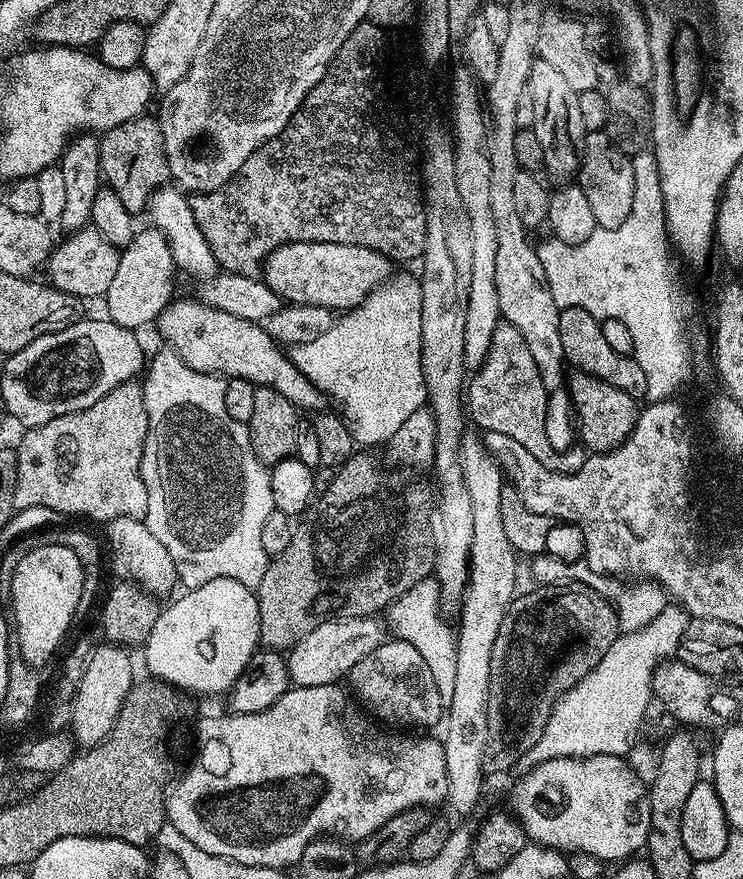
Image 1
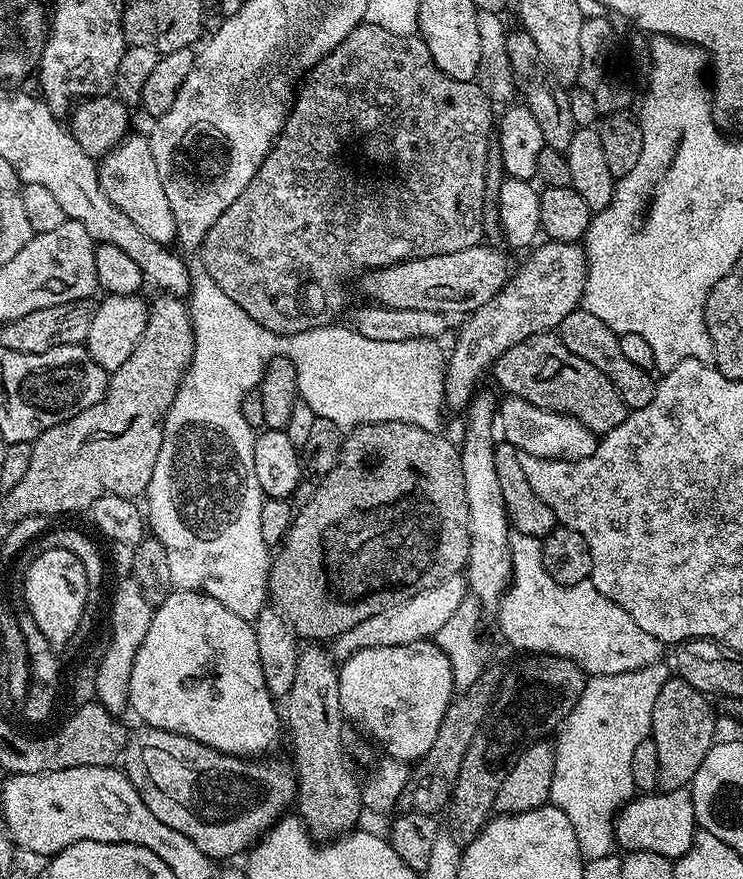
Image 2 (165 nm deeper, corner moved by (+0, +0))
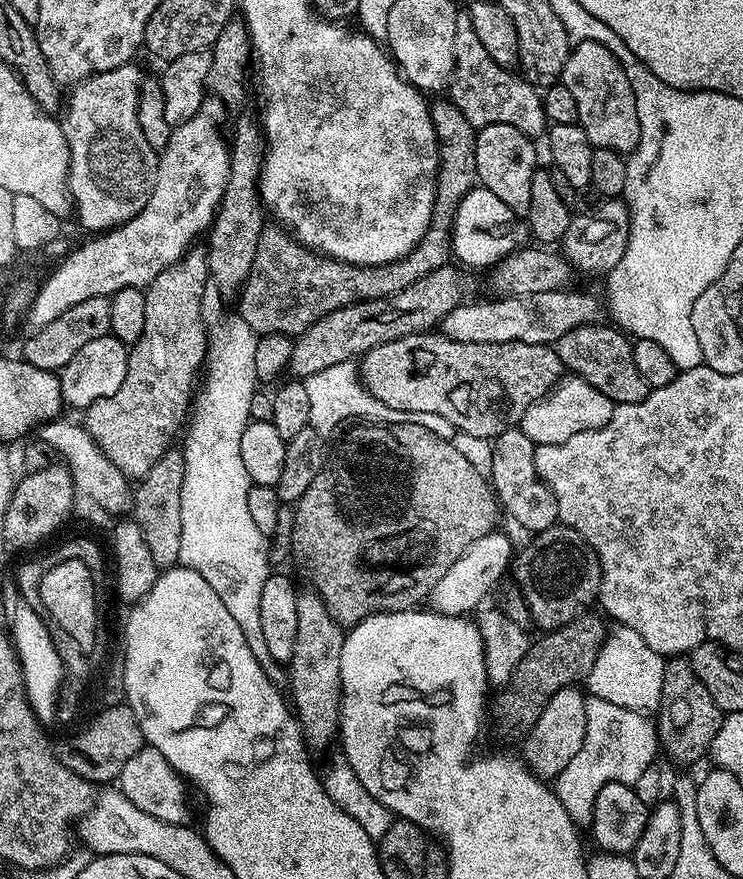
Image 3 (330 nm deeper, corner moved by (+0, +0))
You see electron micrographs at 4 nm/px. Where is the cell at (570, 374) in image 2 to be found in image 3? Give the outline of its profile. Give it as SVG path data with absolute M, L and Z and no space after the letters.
M436 330L415 332L406 338L382 342L382 346L374 346L364 353L358 367L360 379L368 393L378 398L387 408L413 414L438 414L440 418L446 418L449 426L487 441L501 436L507 428L513 427L535 400L541 400L556 387L565 371L555 347L547 344L463 344Z

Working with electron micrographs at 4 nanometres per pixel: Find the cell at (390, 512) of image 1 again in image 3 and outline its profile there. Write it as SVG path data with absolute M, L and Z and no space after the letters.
M360 422L357 428L352 428L340 440L332 461L325 463L314 482L310 482L310 490L302 494L298 501L300 508L296 512L296 525L292 528L292 548L300 556L305 556L312 563L312 580L315 591L326 602L330 614L342 626L351 626L364 623L367 616L374 616L380 613L400 614L405 610L412 610L417 607L419 600L427 601L431 597L434 586L442 579L442 574L462 558L464 551L478 538L493 531L497 527L496 512L498 513L498 501L496 493L492 491L489 477L478 474L462 454L452 445L451 439L445 438L439 432L426 430L426 426L418 423L411 424L389 424L387 422Z

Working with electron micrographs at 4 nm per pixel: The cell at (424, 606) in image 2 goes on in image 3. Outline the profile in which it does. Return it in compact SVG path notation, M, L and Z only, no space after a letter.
M500 530L490 531L478 538L478 542L468 547L462 558L458 558L458 562L454 562L454 566L442 574L438 586L434 586L430 597L431 611L442 616L464 616L472 611L475 613L485 603L483 600L491 594L492 587L499 582L504 571L507 568L509 571L514 560L512 544L513 541Z

